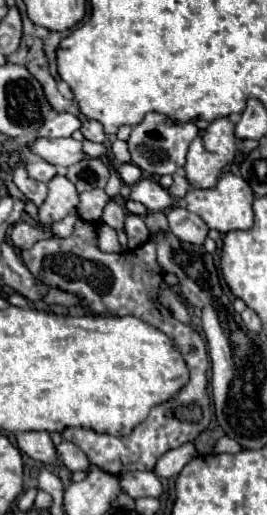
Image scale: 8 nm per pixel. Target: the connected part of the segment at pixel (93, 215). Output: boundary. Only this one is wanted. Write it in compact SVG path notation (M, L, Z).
M95 188L95 192L81 192L77 212L83 220L95 220L97 222L97 220L101 220L101 212L109 200L111 198L101 188Z

